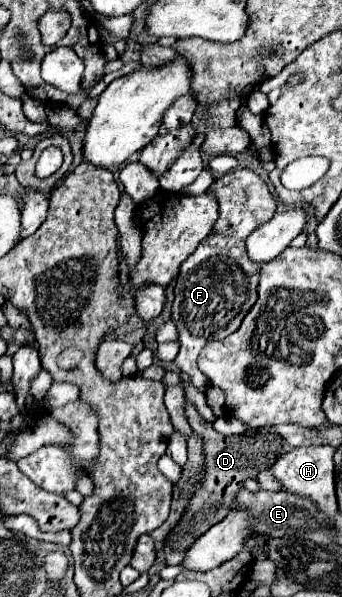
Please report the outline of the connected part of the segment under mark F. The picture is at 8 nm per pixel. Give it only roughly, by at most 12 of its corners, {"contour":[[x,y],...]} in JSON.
{"contour":[[251,169],[209,187],[219,219],[181,265],[175,363],[203,393],[197,357],[255,305],[249,233],[277,209]]}

